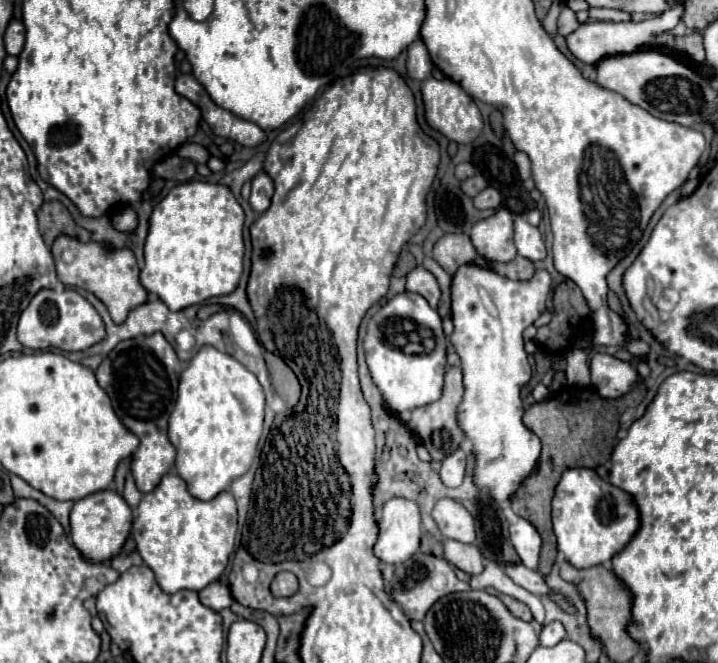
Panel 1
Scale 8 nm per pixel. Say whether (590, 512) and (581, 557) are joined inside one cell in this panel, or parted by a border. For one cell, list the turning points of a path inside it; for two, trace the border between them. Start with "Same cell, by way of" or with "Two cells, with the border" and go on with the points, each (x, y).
Same cell, by way of (575, 544)

